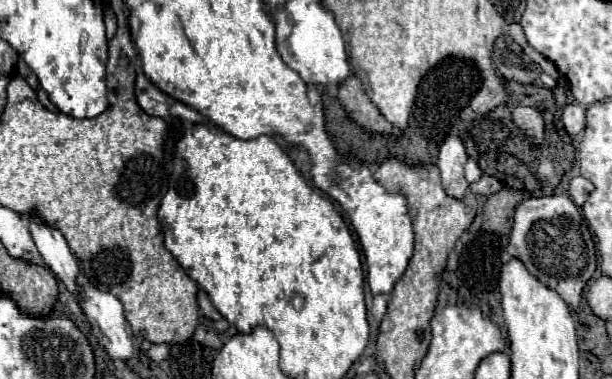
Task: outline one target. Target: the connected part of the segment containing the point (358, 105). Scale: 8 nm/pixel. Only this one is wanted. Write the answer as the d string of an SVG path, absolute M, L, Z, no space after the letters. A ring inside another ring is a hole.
M349 75L341 85L337 93L341 105L347 109L349 117L363 125L365 129L379 131L379 133L391 133L393 125L379 113L377 105L367 97L363 83L359 77Z

